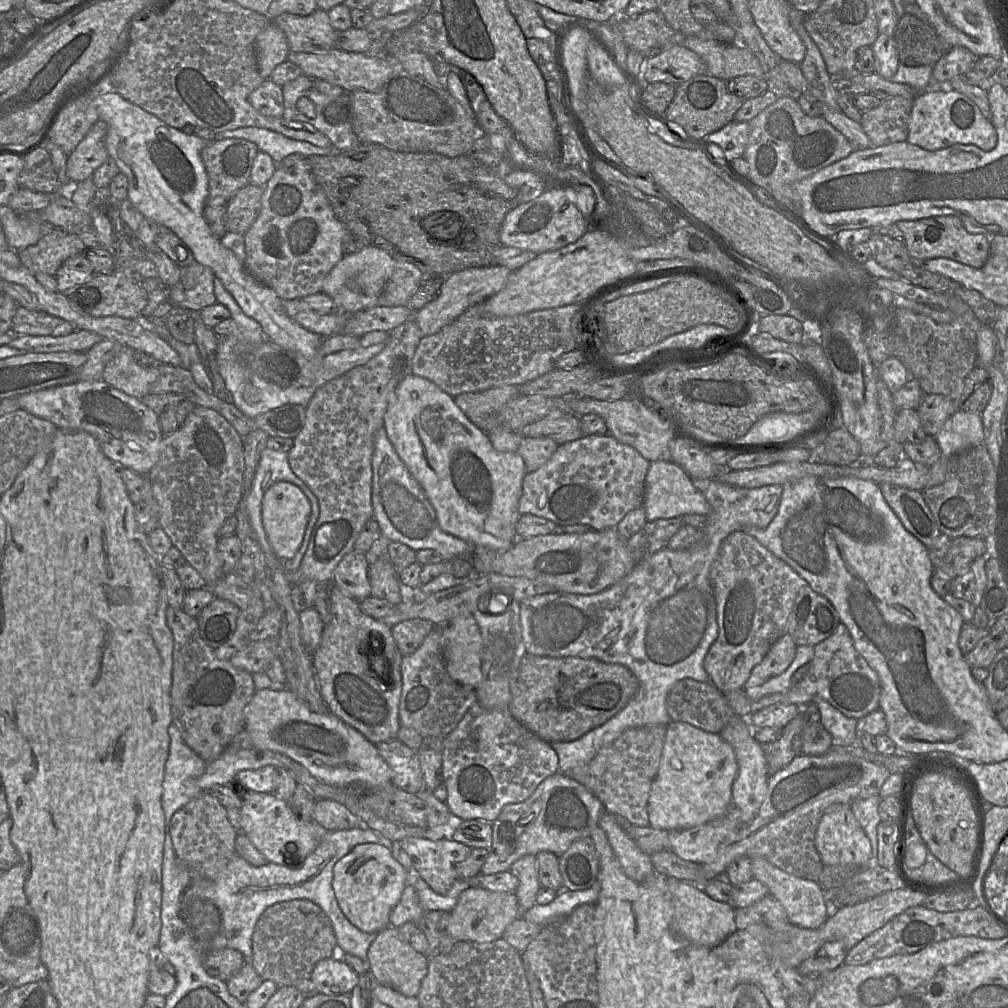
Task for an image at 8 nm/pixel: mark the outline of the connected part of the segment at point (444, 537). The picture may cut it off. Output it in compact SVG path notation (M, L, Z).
M381 427L374 436L372 456L372 506L383 538L389 542L400 542L415 552L421 549L437 551L444 561L472 556L475 575L493 572L493 562L501 552L485 546L473 546L469 542L444 532L437 520L436 512L420 484L413 478L390 442L386 430Z

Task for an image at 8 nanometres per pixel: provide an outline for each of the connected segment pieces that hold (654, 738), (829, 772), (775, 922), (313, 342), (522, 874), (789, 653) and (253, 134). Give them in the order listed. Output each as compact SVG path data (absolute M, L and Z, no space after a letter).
M667 725L627 729L609 746L600 750L588 764L576 767L565 774L592 792L604 805L606 812L622 816L639 827L649 826L648 801L652 783L658 773L666 731Z
M833 745L823 755L801 754L795 757L786 767L769 776L765 798L754 819L737 832L734 840L721 847L713 862L702 864L704 882L723 877L729 864L739 857L762 857L795 877L816 882L823 863L815 845L815 833L825 810L835 803L851 804L856 799L879 794L890 774L884 766L876 765L852 755L843 747Z
M771 895L764 896L750 906L735 909L734 920L738 930L752 924L765 924L774 930L781 930L791 924L783 906Z
M104 86L94 93L92 105L107 124L105 145L128 179L127 199L158 225L171 229L192 251L195 261L209 267L243 312L257 321L267 338L284 349L313 358L326 337L310 332L289 317L274 290L252 277L236 255L216 238L204 218L209 194L208 175L201 151L209 143L171 127L154 114Z
M536 856L521 857L511 865L510 872L518 879L515 894L518 901L518 916L522 917L536 904L536 896L540 888Z
M784 633L779 637L763 660L753 668L744 690L762 685L770 678L783 673L792 663L796 648L797 645L789 634Z
M242 127L225 131L216 134L212 141L227 138L241 138L253 142L259 151L267 153L276 164L291 154L328 156L336 152L332 146L318 147L309 142L293 140L278 132L258 127Z

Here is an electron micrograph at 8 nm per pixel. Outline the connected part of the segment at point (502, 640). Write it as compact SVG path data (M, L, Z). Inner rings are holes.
M511 600L505 611L500 614L483 612L478 607L473 612L473 616L478 624L483 640L481 659L482 680L479 686L476 688L477 701L482 707L487 709L508 710L508 706L512 699L512 686L517 679L521 659L525 654L527 654L522 638L519 603L515 600Z

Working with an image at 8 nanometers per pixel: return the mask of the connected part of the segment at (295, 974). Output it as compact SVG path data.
M296 899L274 904L261 914L252 935L250 962L263 981L273 981L278 987L293 986L309 978L319 961L338 957L336 952L336 937L325 912L310 900Z

